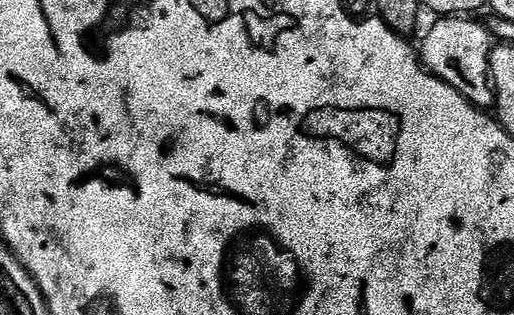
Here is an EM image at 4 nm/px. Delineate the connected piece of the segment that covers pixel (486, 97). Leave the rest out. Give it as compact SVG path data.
M441 16L419 42L419 57L426 70L439 80L451 84L471 104L489 108L496 103L497 87L489 73L489 61L495 39L484 21L476 22L473 16Z

